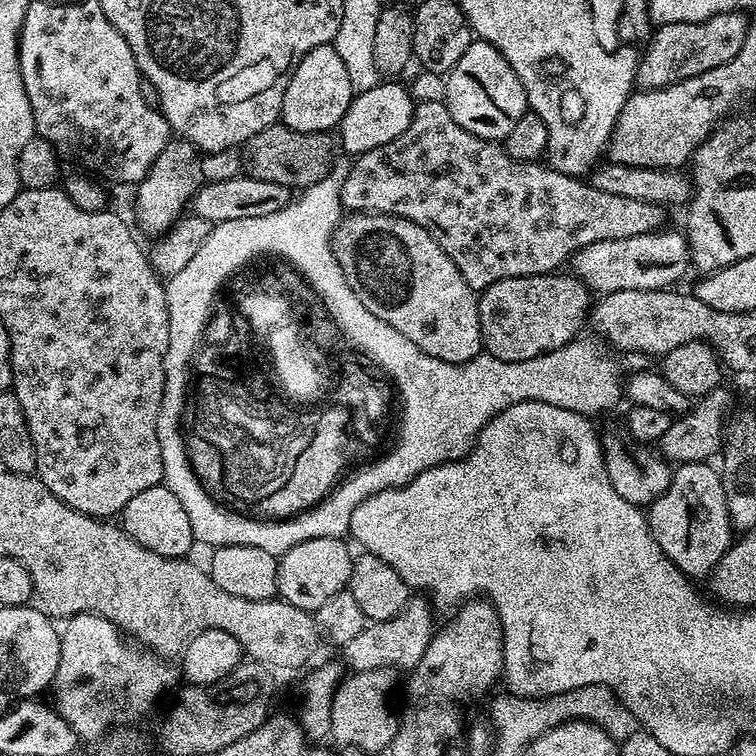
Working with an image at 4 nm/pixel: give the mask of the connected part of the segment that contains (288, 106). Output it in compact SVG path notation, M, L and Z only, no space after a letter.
M323 44L310 50L310 54L298 62L290 78L290 86L286 86L286 94L282 98L280 120L288 128L299 132L331 133L331 128L333 131L339 125L340 119L352 105L353 95L350 74L346 74L342 58L338 58L332 44Z

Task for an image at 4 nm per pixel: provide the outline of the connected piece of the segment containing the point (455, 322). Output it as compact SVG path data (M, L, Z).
M353 212L336 225L332 252L362 306L394 326L418 350L451 364L464 364L481 355L477 293L422 226L395 214Z

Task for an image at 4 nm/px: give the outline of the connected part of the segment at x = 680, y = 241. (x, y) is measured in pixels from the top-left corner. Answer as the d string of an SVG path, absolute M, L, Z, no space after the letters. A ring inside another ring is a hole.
M683 231L638 232L625 240L603 240L579 248L570 261L571 275L596 294L618 290L668 290L684 271L689 271L688 238Z

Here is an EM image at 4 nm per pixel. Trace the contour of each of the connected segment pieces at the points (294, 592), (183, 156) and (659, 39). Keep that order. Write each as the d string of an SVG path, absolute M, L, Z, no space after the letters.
M314 538L310 542L302 542L294 546L285 556L279 557L278 586L279 599L290 606L298 606L302 610L315 613L326 598L345 591L352 579L353 553L348 553L343 539Z
M179 138L173 139L158 154L154 166L145 174L143 180L135 185L136 192L136 224L152 238L159 237L181 219L183 208L191 205L192 197L200 191L206 177L200 169L201 157L193 144Z
M723 12L697 24L662 24L655 29L645 56L636 65L636 84L641 89L664 88L667 84L679 84L681 80L714 70L732 63L738 53L744 51L750 21L744 12Z

